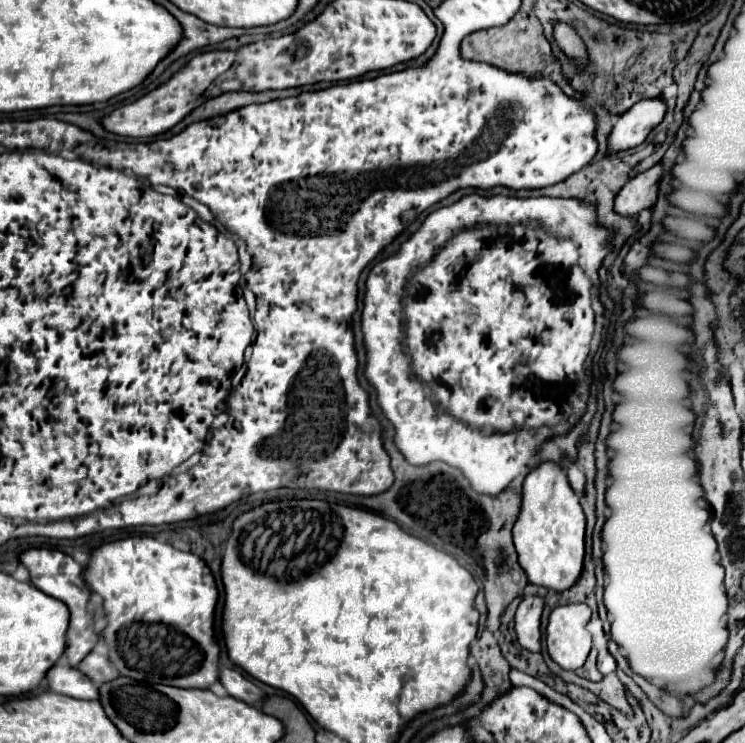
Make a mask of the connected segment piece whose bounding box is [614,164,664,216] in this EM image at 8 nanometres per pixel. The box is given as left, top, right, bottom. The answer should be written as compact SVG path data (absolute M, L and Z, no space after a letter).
M656 164L650 170L634 176L622 188L622 192L618 192L618 196L614 200L616 212L628 216L628 214L638 214L644 208L652 208L658 200L662 174L664 174L662 164Z

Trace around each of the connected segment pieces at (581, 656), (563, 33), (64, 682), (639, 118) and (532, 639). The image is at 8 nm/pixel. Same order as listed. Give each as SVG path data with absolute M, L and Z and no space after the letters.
M586 604L558 606L548 620L546 628L546 648L556 664L568 672L576 672L584 666L592 634L586 630L590 622L590 608Z
M554 22L554 32L556 32L554 38L556 38L558 46L566 52L566 56L572 56L572 58L578 60L578 62L584 62L584 60L586 60L584 42L580 40L580 36L578 36L568 24Z
M56 664L50 670L48 682L50 682L50 688L54 692L64 694L64 696L82 698L82 700L98 700L100 698L96 684L86 674L82 674L76 668L70 668L70 666Z
M662 96L646 98L634 104L614 124L614 130L608 136L610 152L618 152L618 150L626 150L642 144L646 136L664 120L666 108L668 106Z
M524 596L518 612L516 612L516 634L522 648L530 652L540 652L542 644L542 632L540 632L540 620L542 620L542 608L544 598L540 596Z

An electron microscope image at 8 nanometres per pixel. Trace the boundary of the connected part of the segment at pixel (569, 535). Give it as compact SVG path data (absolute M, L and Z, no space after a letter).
M544 462L524 480L522 512L518 516L518 524L514 524L514 546L528 582L554 592L574 588L584 568L584 540L586 516L578 496L570 488L562 468L552 462Z

